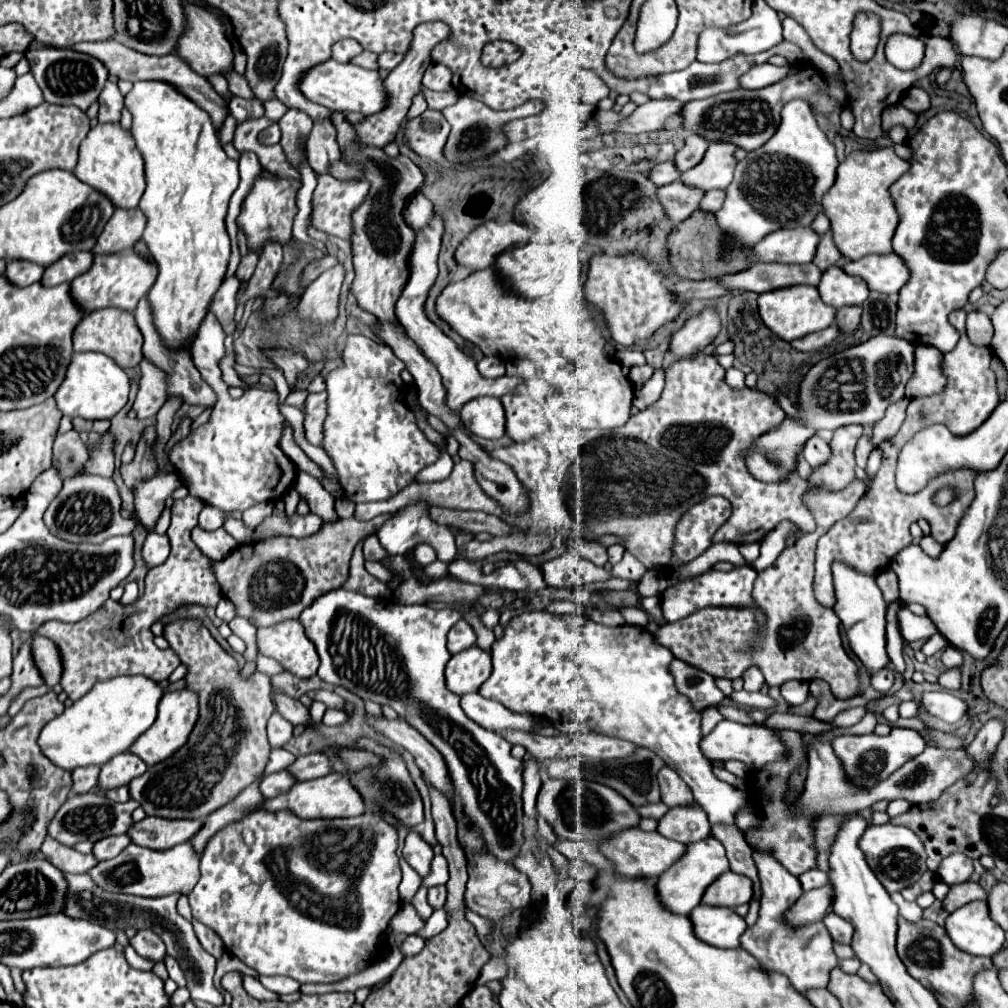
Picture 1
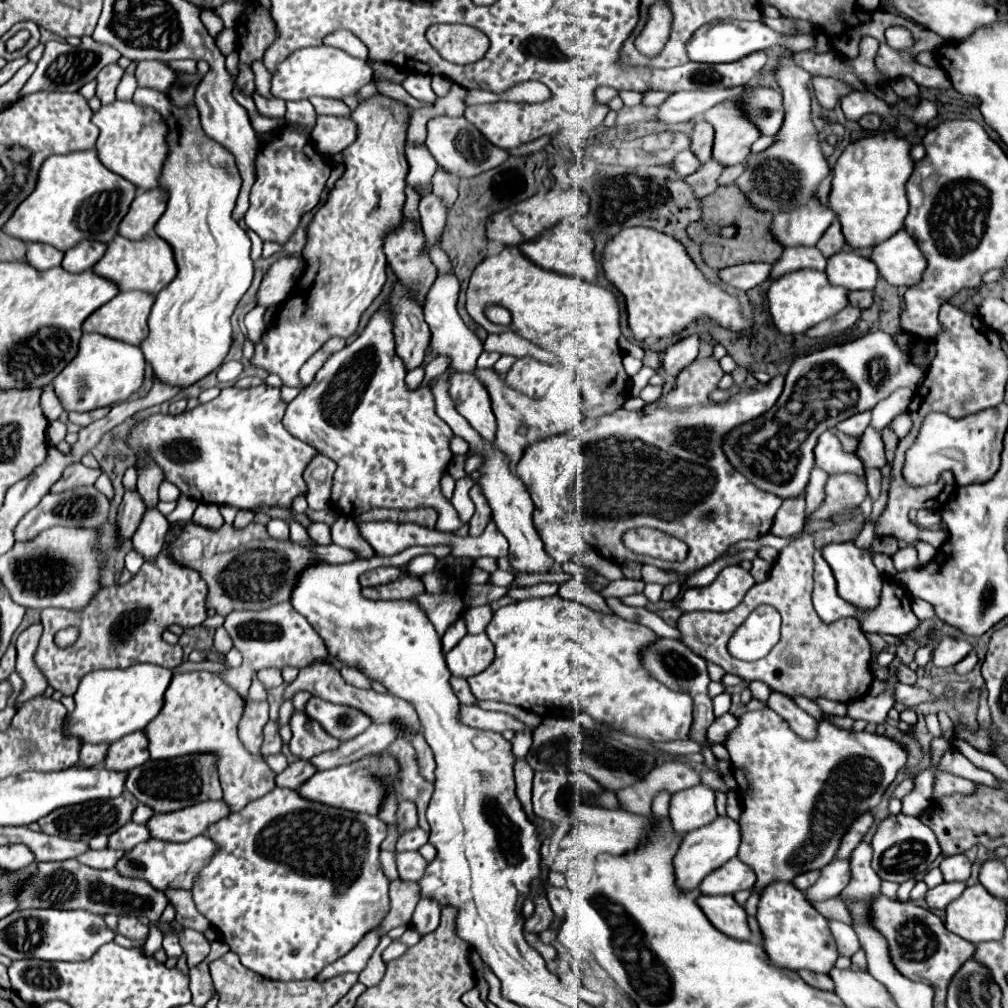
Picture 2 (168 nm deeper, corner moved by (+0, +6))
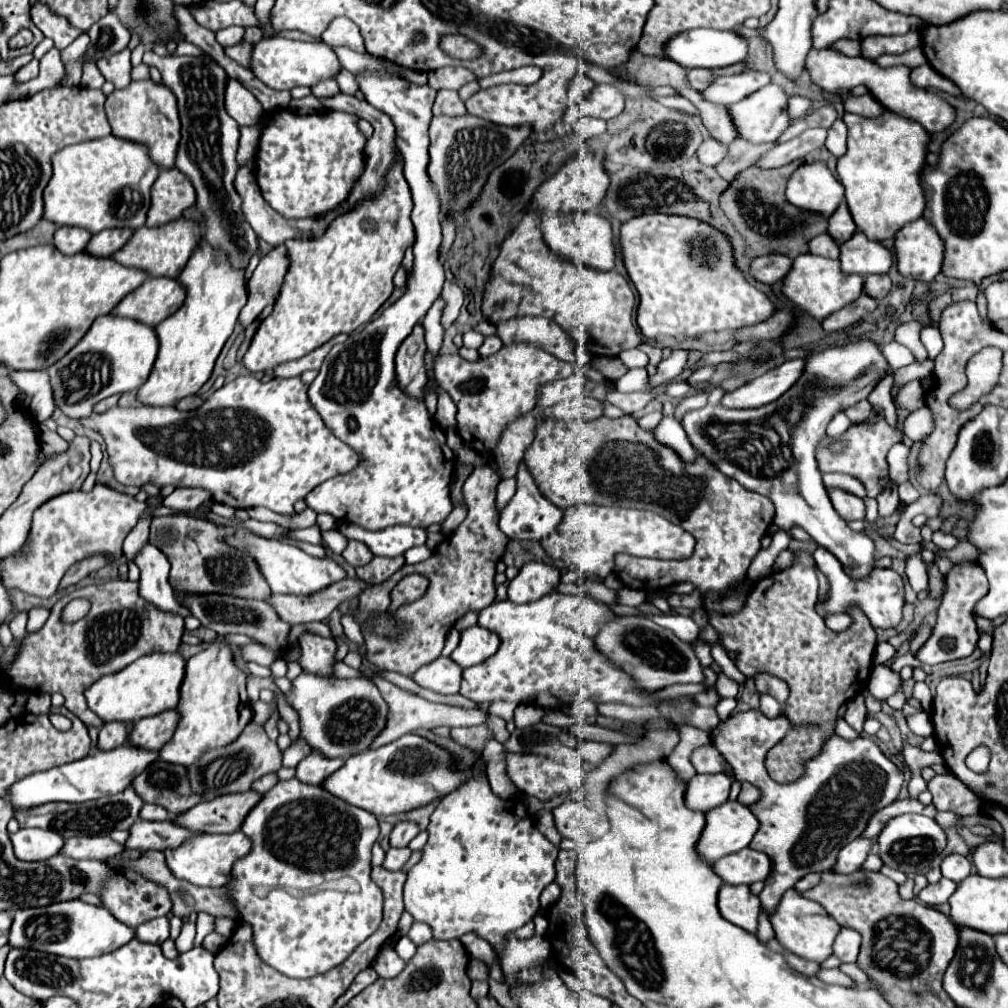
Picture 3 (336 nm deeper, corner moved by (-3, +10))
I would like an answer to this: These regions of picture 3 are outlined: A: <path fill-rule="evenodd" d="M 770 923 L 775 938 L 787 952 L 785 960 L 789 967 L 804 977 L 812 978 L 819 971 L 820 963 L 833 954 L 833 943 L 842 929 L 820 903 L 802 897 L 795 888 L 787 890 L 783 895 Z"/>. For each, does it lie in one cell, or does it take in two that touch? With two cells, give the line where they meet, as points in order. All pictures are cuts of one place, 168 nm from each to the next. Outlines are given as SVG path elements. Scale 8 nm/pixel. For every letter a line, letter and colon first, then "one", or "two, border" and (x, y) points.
A: two, border (787, 953), (790, 951), (819, 964)

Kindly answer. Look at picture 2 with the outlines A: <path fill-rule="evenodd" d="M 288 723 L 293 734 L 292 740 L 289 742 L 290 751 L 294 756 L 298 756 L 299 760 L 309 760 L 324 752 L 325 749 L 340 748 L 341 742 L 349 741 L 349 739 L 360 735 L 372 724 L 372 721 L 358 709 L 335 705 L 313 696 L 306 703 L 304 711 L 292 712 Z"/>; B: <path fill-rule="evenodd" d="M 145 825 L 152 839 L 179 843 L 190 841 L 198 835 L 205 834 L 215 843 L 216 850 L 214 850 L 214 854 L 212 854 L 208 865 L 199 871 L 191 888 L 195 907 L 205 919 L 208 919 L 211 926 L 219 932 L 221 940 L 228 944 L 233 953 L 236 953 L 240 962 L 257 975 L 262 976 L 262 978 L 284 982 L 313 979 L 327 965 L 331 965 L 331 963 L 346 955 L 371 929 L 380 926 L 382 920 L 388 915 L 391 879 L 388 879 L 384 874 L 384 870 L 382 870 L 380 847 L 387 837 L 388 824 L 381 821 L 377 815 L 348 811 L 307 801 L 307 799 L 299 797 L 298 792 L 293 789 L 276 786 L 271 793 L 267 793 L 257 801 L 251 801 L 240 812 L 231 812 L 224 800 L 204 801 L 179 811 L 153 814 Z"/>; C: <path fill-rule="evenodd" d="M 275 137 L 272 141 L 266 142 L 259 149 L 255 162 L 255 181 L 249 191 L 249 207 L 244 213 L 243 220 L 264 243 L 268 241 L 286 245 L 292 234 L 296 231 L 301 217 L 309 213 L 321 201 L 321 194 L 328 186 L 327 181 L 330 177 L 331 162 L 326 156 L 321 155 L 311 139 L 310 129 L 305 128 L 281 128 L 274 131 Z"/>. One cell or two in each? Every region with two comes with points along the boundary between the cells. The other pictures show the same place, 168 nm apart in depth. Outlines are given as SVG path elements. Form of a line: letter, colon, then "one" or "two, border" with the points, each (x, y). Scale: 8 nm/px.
A: two, border (303, 712), (314, 718), (340, 742)
B: two, border (230, 811), (226, 816), (210, 824), (206, 828), (205, 833)
C: one

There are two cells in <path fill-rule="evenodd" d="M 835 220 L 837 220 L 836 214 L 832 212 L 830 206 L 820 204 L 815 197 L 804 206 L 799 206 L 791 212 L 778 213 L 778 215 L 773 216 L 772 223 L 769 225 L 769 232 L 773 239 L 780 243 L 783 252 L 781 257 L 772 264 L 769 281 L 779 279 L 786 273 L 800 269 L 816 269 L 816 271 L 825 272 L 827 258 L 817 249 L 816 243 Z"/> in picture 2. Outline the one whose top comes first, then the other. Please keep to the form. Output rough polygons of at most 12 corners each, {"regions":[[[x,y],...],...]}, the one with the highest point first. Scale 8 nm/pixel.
{"regions":[[[814,197],[773,216],[781,248],[812,247],[835,220]],[[816,246],[783,248],[769,281],[800,269],[825,272],[827,258]]]}

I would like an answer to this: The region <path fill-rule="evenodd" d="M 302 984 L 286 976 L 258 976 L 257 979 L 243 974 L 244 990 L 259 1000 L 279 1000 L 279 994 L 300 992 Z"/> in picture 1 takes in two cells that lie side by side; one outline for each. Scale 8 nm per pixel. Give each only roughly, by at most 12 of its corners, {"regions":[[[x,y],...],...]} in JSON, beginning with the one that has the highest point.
{"regions":[[[243,974],[244,990],[255,999],[279,1000],[258,979]],[[258,976],[276,994],[300,992],[302,984],[286,976]]]}

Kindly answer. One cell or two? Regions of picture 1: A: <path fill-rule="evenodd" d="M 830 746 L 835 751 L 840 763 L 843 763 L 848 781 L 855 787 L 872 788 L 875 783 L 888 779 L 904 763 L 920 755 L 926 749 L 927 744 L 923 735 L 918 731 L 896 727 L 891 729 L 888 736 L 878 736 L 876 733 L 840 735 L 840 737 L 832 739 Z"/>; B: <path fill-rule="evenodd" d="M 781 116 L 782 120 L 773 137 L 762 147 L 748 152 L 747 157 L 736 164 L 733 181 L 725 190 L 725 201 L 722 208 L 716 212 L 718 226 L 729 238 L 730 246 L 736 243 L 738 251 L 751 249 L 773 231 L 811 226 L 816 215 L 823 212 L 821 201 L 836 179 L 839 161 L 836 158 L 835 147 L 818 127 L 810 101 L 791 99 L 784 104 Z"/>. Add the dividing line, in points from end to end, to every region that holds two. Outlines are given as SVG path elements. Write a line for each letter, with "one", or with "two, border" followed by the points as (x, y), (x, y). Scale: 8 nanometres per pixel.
A: one
B: one

